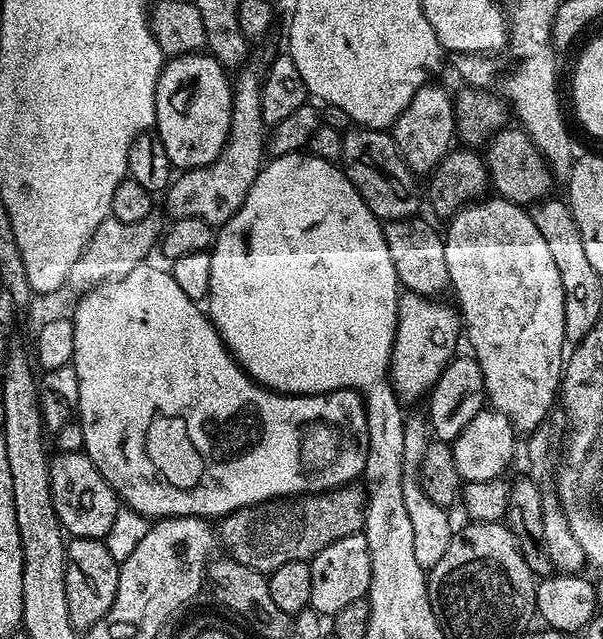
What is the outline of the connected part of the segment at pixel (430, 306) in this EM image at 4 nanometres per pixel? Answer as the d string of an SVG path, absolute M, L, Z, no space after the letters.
M405 291L397 310L394 352L409 351L409 395L413 399L428 396L445 366L458 354L457 338L462 338L463 323L452 306L444 307L436 298Z

